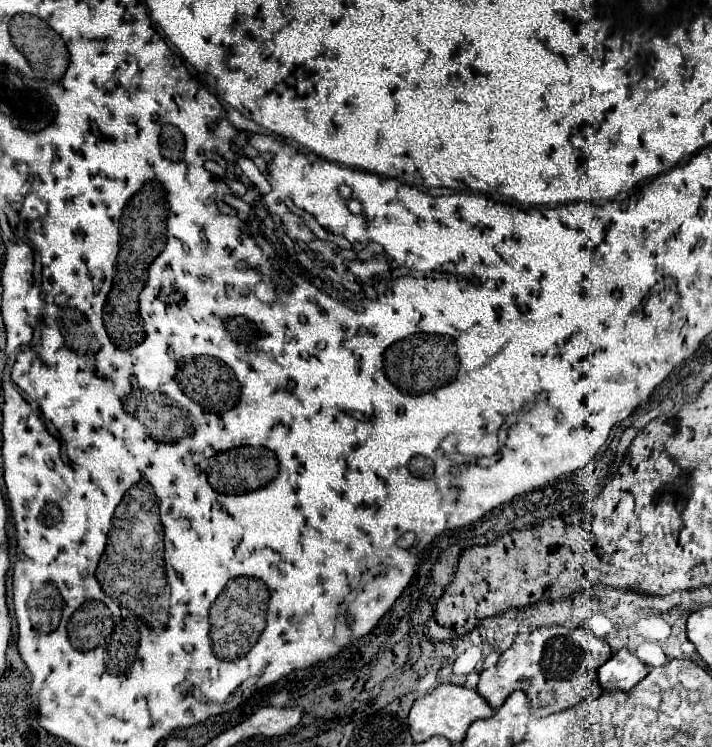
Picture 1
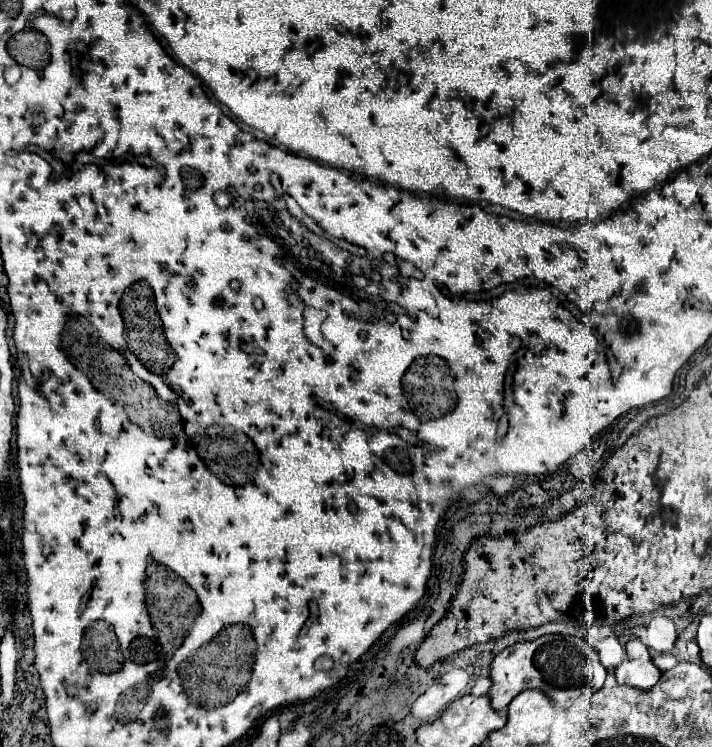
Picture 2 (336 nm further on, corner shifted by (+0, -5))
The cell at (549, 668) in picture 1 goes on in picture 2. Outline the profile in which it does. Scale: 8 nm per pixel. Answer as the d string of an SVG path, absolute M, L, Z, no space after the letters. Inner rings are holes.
M548 634L532 642L508 646L492 660L492 688L488 692L494 710L506 710L508 704L524 690L538 688L550 696L556 706L570 706L584 692L598 692L606 680L606 668L598 660L598 652L578 636Z

